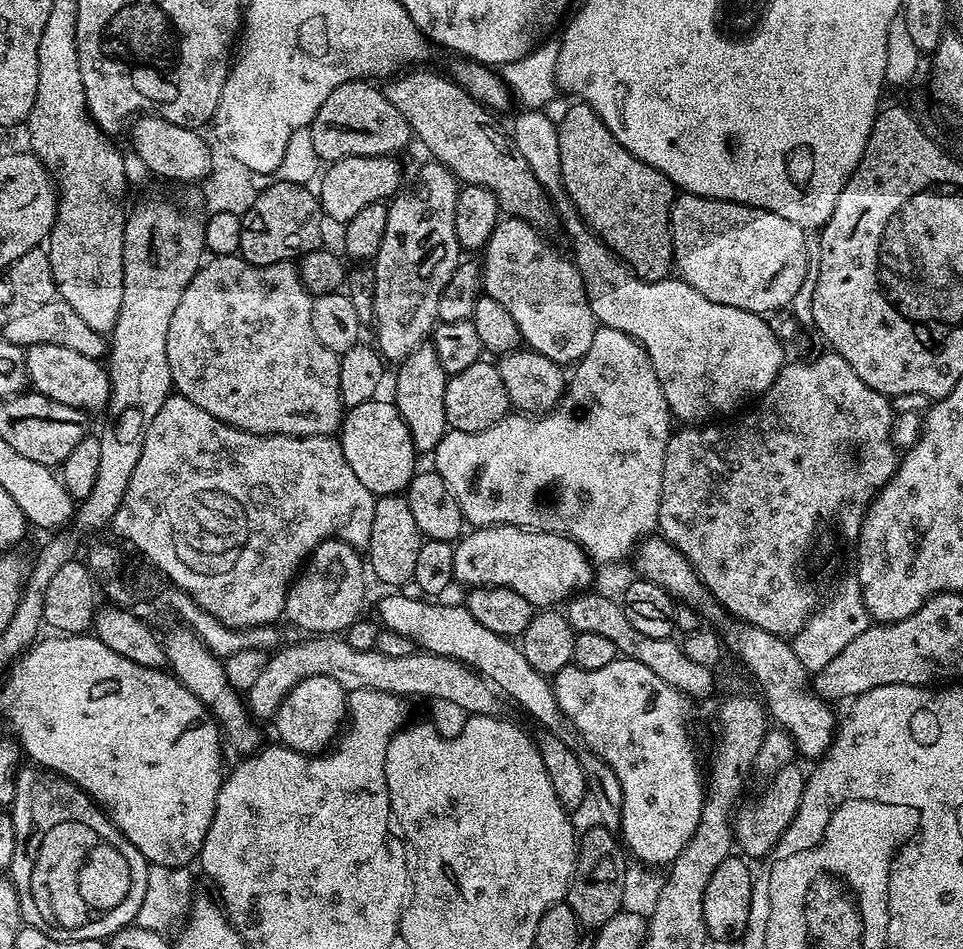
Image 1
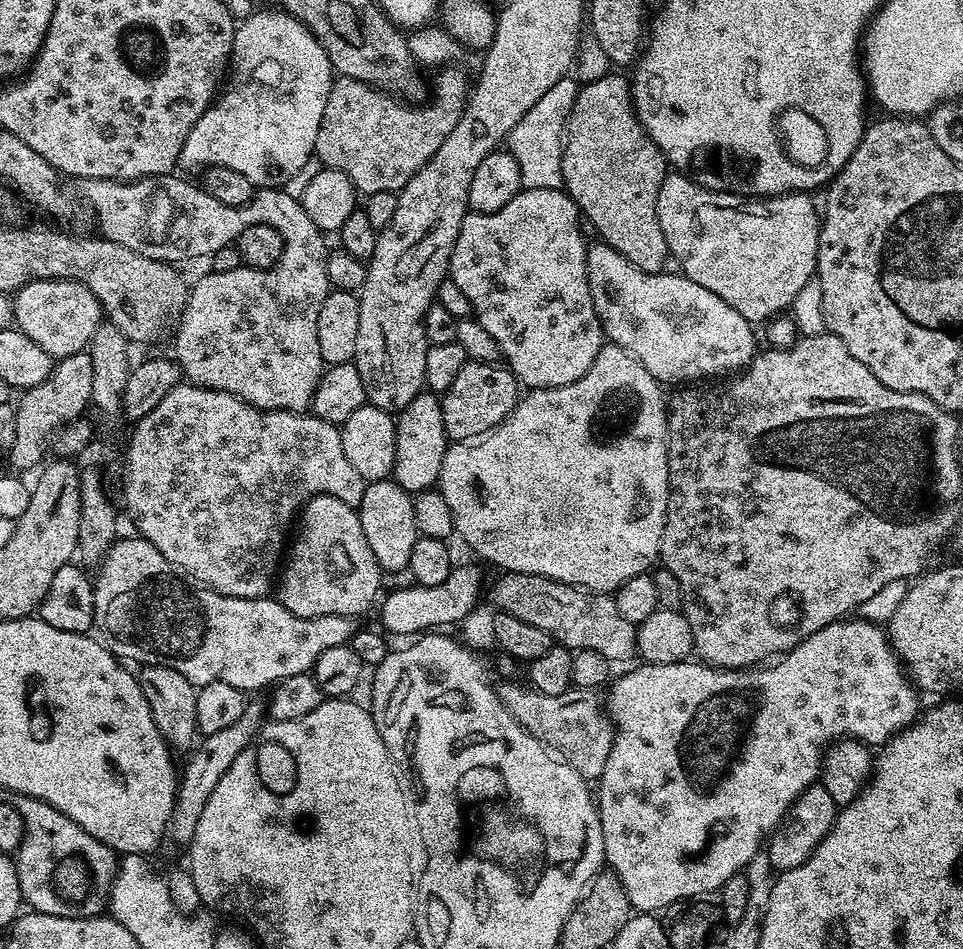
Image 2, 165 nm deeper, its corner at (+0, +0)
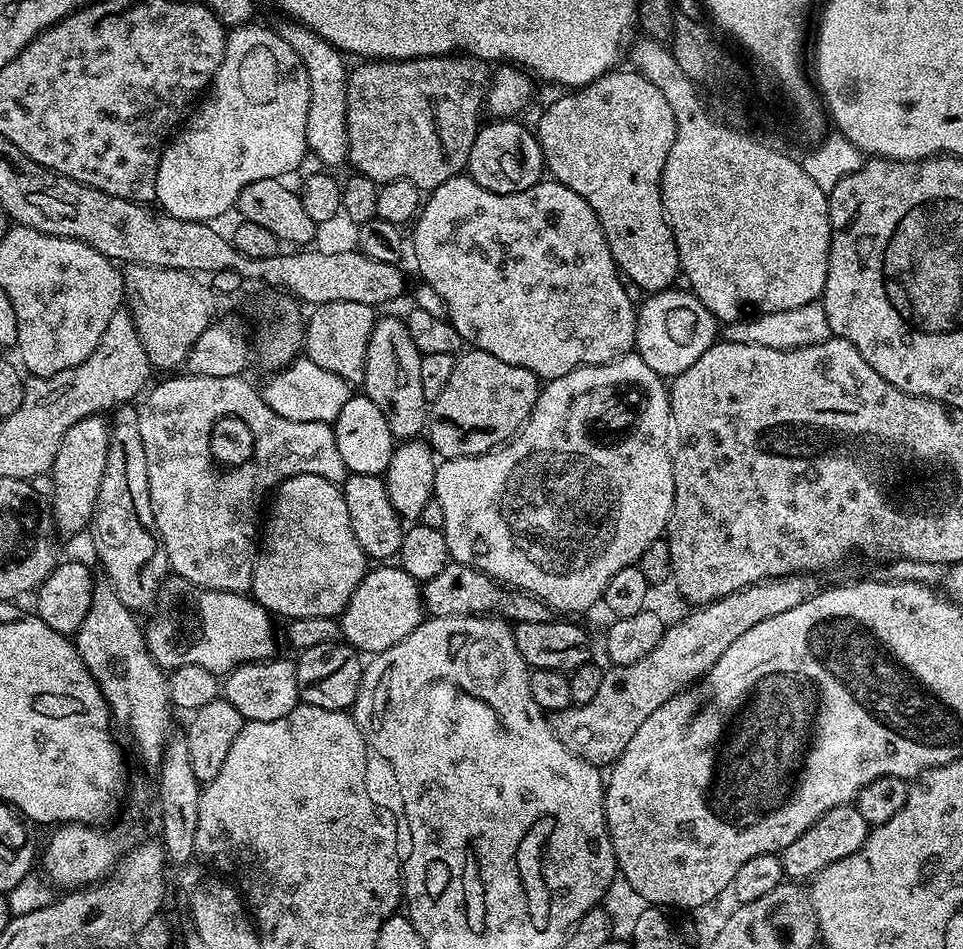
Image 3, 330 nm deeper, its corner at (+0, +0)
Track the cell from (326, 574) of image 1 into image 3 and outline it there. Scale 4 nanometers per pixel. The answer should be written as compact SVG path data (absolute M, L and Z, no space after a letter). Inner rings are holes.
M298 474L277 485L257 551L251 595L271 615L286 620L337 617L368 571L368 559L351 529L343 489L327 476Z

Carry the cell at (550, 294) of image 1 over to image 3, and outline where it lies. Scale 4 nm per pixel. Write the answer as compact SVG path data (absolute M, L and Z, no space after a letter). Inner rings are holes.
M467 174L452 176L442 182L442 186L427 193L412 230L410 252L411 255L412 252L416 255L416 268L424 279L421 281L427 287L433 288L441 296L442 302L446 302L448 319L451 320L454 330L458 330L458 334L464 339L465 345L482 350L486 354L494 354L494 358L502 358L502 362L510 362L510 366L522 366L544 382L562 378L562 374L570 374L570 370L575 368L617 360L635 349L637 305L632 305L632 300L624 289L622 273L610 254L606 234L602 234L602 226L594 210L590 210L590 206L586 206L586 202L578 198L578 194L574 194L574 190L570 190L565 184L544 178L539 184L530 186L530 190L522 190L518 194L494 194L478 186Z

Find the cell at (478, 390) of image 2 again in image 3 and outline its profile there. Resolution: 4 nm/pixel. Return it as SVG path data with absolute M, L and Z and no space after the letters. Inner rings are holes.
M477 348L461 351L446 387L428 410L426 439L432 451L437 457L453 460L481 456L508 443L528 423L541 387L540 377L522 366L510 366Z

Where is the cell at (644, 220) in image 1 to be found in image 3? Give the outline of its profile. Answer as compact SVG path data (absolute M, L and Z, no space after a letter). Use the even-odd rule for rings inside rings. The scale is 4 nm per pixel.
M635 70L620 71L607 72L605 76L599 76L597 80L590 82L584 88L568 90L560 94L564 96L558 97L541 114L540 121L534 124L534 131L536 140L540 143L540 149L544 155L544 167L550 173L551 179L557 180L559 184L565 184L570 190L574 190L574 194L578 194L578 198L582 198L586 202L586 206L590 206L590 210L594 210L594 214L602 226L602 234L606 234L606 242L610 246L610 254L614 258L616 267L629 281L632 279L641 288L642 293L651 294L671 289L677 283L675 282L676 276L678 280L682 272L680 255L672 237L672 228L668 224L667 216L664 215L664 203L660 193L662 170L666 166L666 154L670 154L670 146L674 146L674 138L676 137L676 119L674 118L674 110L670 110L670 102L666 102L662 90L658 90L658 86L654 86L654 82L650 82L641 72Z

